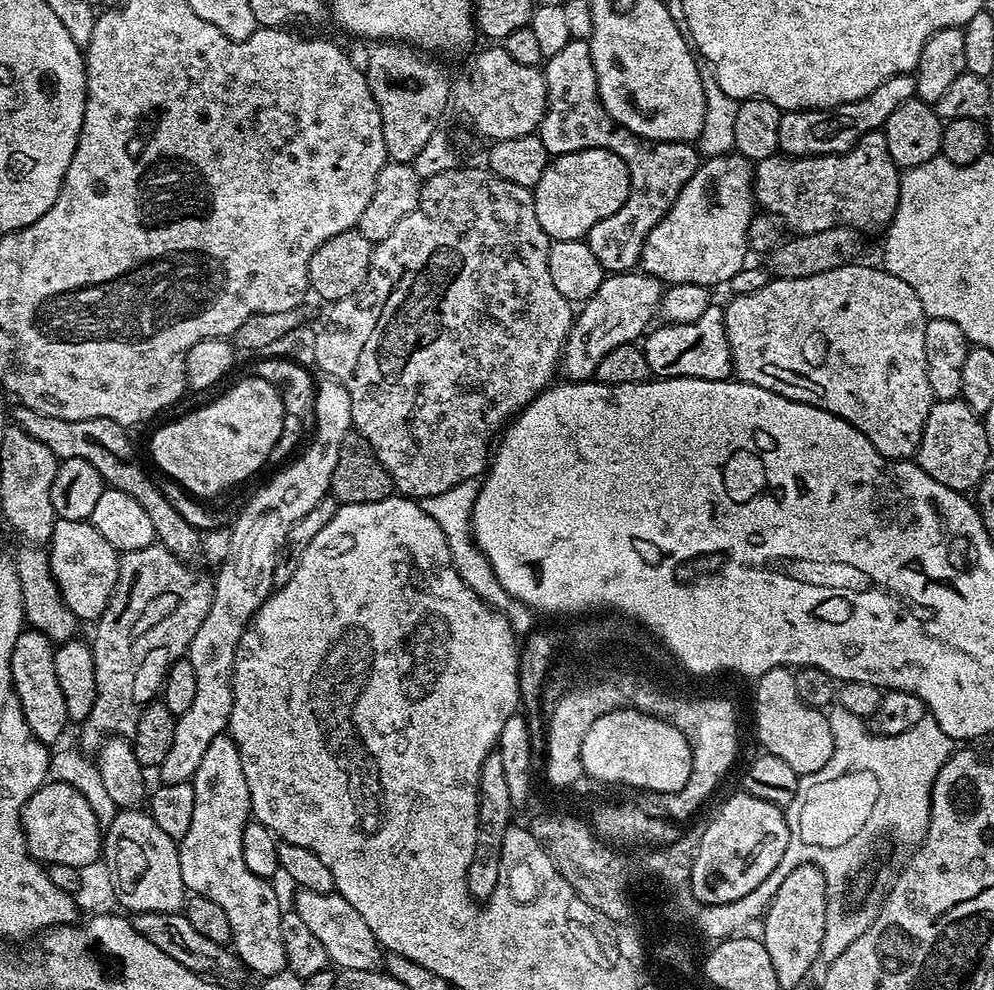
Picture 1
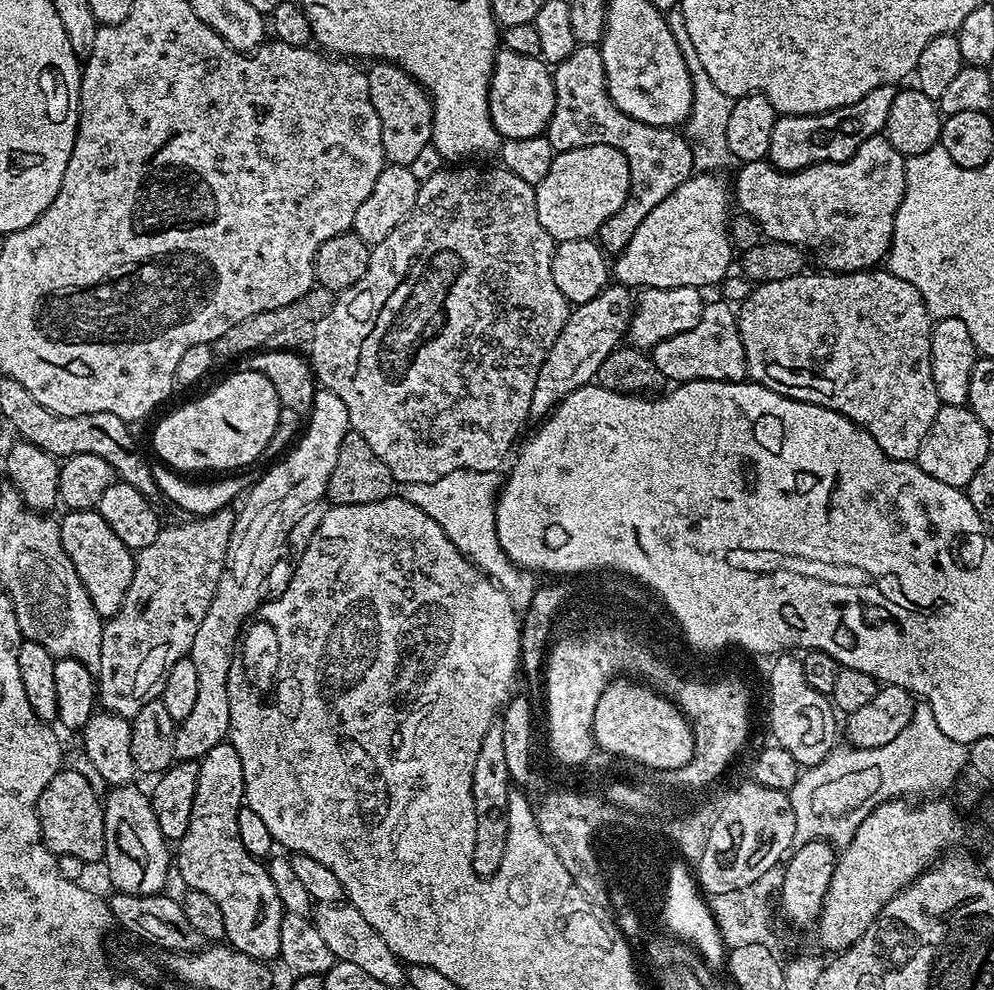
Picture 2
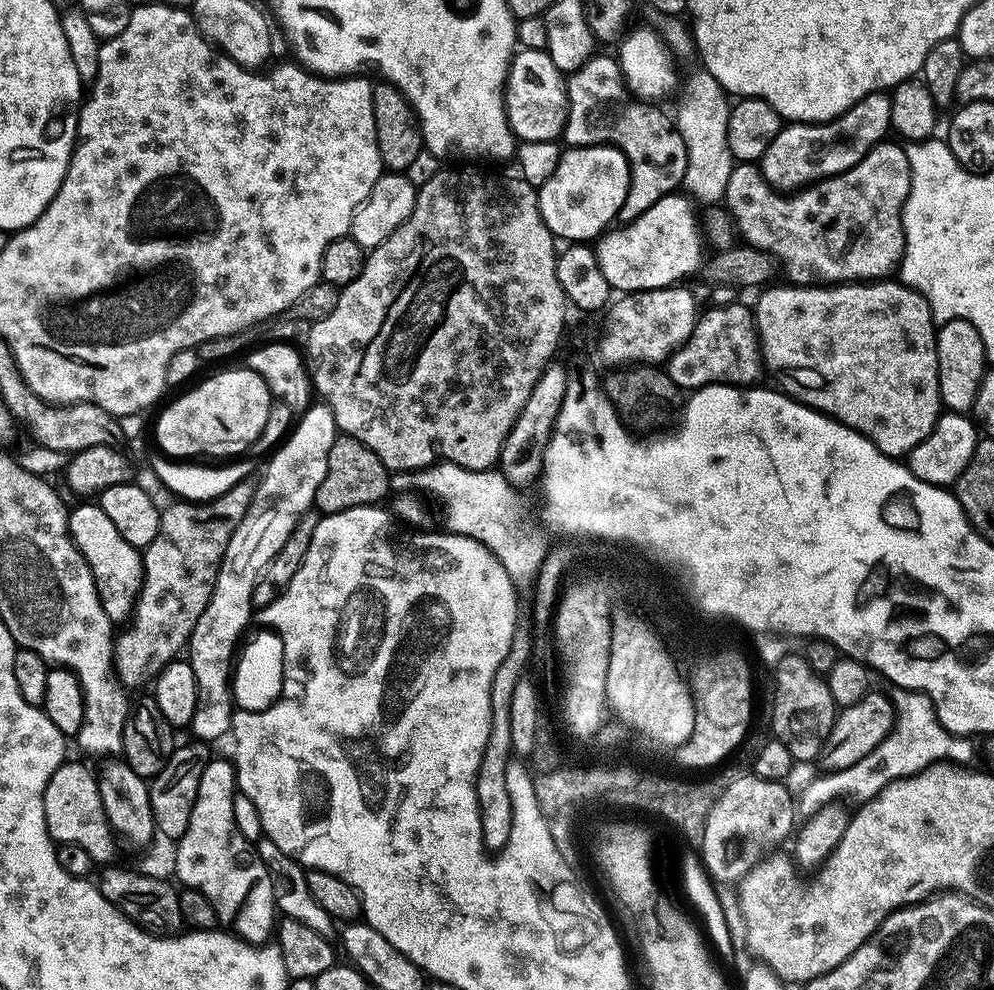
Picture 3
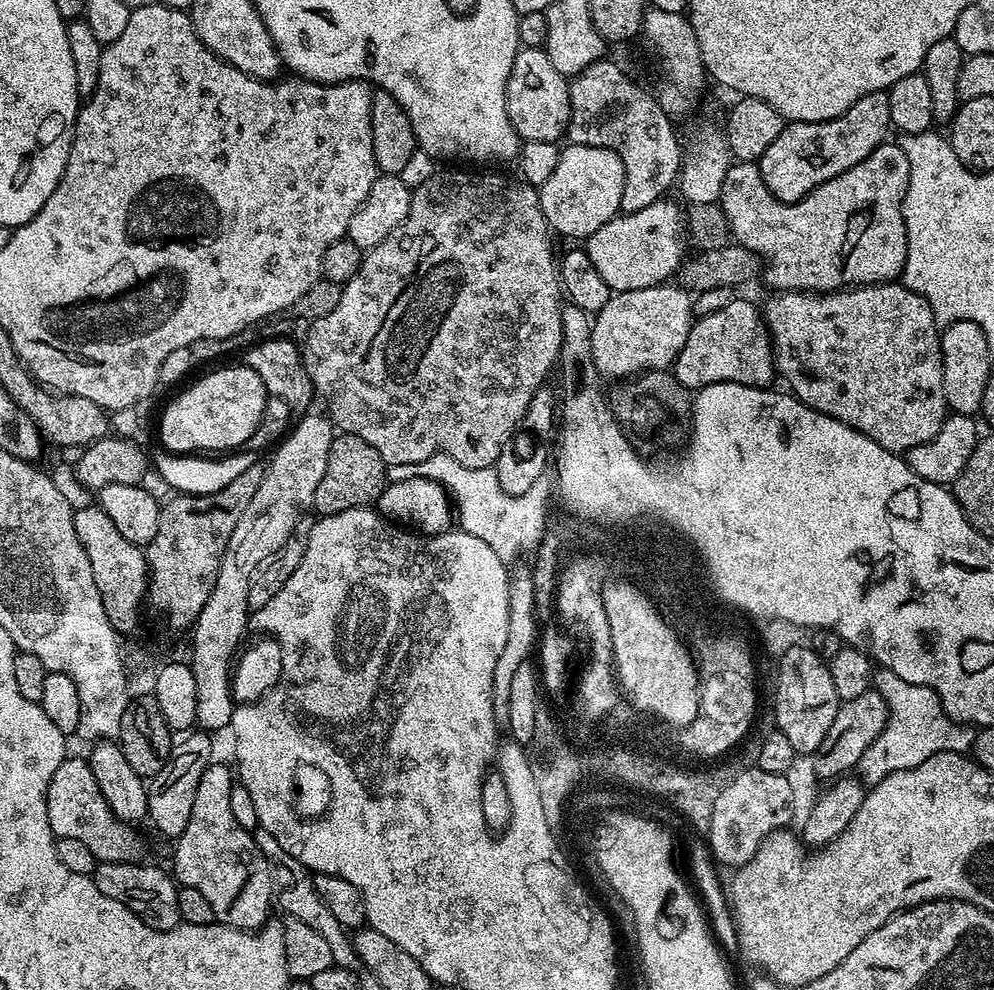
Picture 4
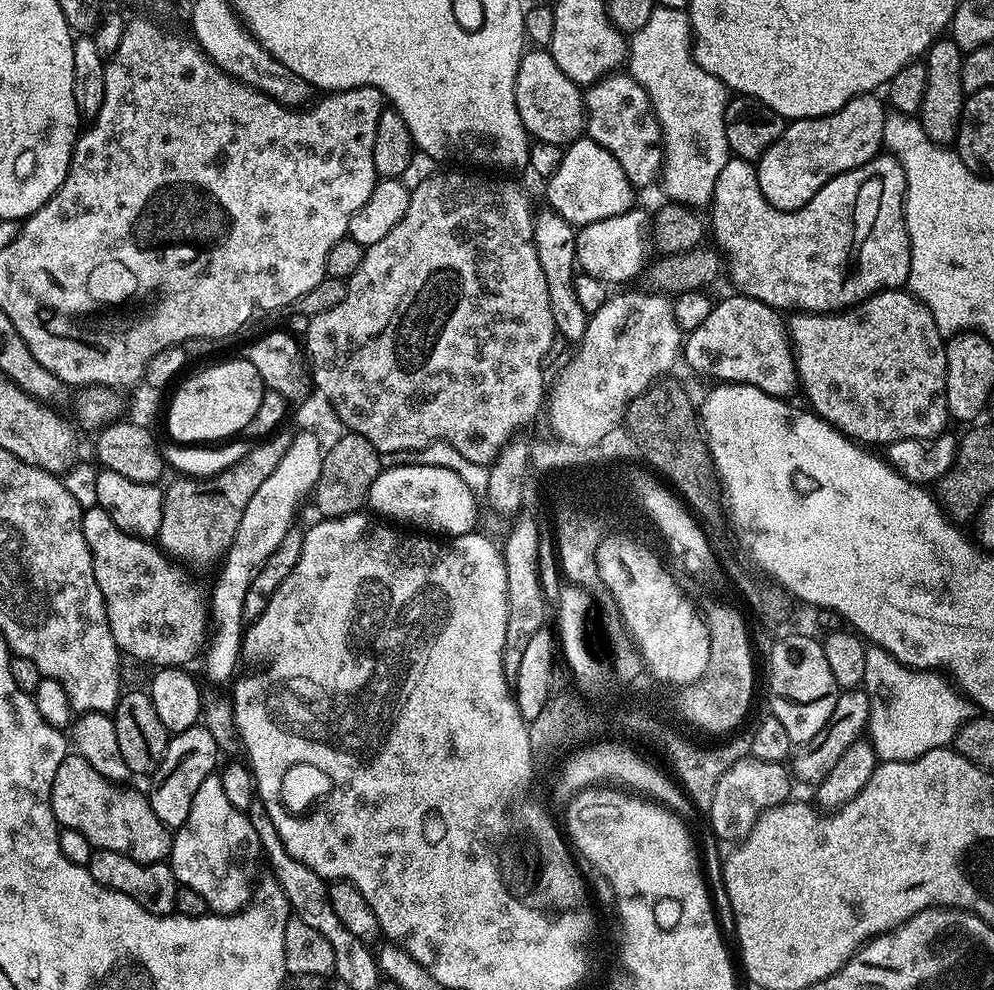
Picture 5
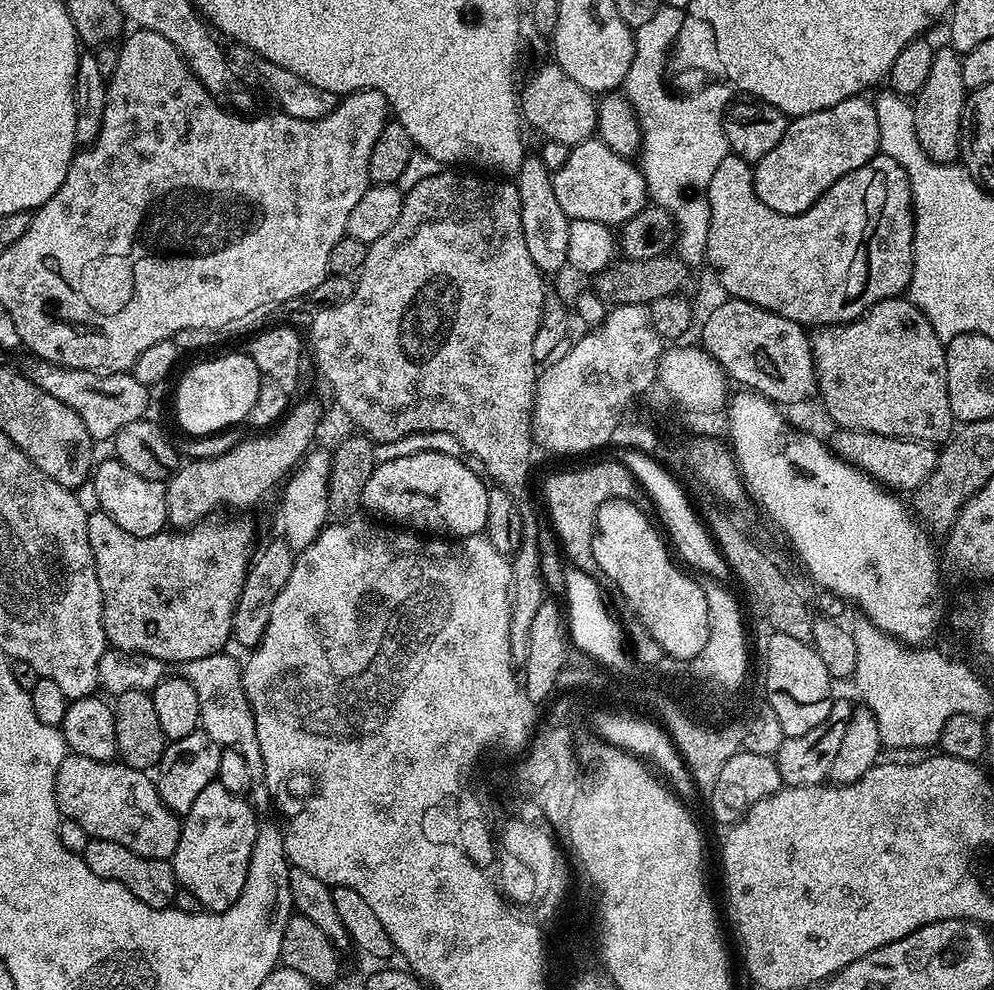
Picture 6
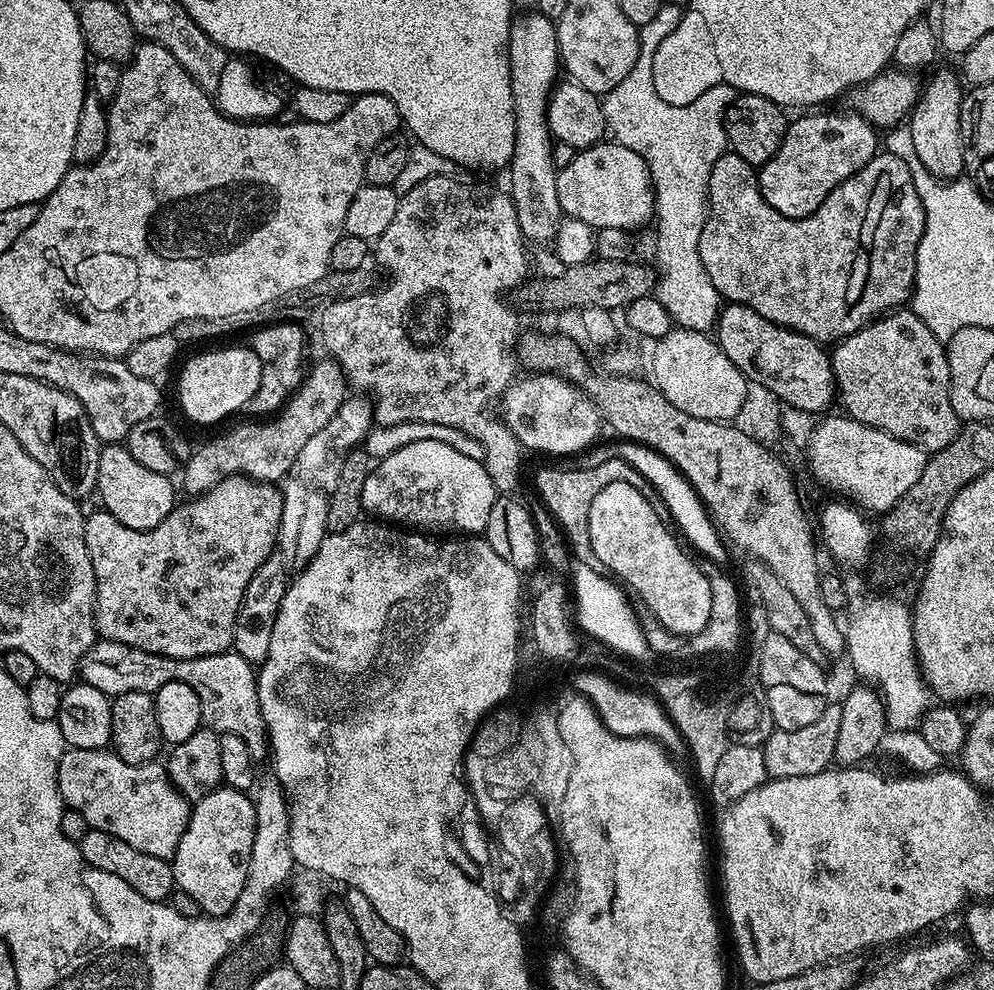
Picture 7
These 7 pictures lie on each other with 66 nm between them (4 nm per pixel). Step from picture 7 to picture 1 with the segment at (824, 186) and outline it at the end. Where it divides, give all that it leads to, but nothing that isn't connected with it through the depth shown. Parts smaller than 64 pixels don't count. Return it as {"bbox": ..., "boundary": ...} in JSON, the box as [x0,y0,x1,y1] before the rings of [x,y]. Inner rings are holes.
{"bbox":[778,72,916,156],"boundary":[[[903,72],[894,78],[886,78],[882,86],[870,90],[866,98],[854,104],[840,104],[827,110],[805,110],[784,112],[778,122],[779,151],[786,156],[836,156],[839,152],[849,152],[861,136],[883,129],[886,118],[902,106],[902,102],[916,96],[915,75]]]}

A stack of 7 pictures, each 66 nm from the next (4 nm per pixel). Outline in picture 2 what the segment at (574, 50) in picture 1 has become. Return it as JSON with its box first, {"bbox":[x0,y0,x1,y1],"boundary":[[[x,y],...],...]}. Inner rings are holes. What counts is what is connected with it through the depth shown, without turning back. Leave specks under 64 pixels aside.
{"bbox":[546,44,694,254],"boundary":[[[577,44],[561,64],[555,65],[552,81],[556,87],[556,102],[546,129],[552,149],[557,153],[586,146],[614,146],[630,166],[632,189],[628,191],[624,208],[606,218],[598,233],[598,243],[605,253],[619,254],[634,238],[634,230],[642,226],[642,218],[693,176],[694,158],[687,135],[675,127],[650,126],[638,122],[638,118],[630,118],[630,114],[622,114],[608,93],[606,70],[597,45]]]}

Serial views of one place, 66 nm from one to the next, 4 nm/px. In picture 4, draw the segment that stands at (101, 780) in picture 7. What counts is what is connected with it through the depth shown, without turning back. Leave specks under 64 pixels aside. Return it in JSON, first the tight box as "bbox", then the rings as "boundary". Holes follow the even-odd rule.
{"bbox":[46,758,145,864],"boundary":[[[66,758],[54,770],[46,794],[46,814],[53,836],[79,838],[94,854],[98,862],[126,862],[134,864],[145,859],[144,840],[131,823],[118,819],[110,810],[106,798],[98,790],[98,782],[87,759]]]}

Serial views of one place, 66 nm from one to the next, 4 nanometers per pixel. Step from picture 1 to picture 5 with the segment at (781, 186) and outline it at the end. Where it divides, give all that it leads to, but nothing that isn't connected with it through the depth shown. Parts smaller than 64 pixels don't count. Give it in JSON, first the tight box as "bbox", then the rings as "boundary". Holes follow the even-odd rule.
{"bbox":[710,154,912,314],"boundary":[[[878,154],[874,159],[866,161],[862,166],[830,178],[830,182],[826,182],[826,186],[822,186],[822,190],[818,190],[818,194],[814,194],[814,198],[810,198],[810,202],[806,202],[806,206],[802,206],[793,212],[783,212],[774,206],[770,206],[770,202],[766,202],[766,198],[758,186],[758,174],[756,173],[755,163],[750,160],[730,158],[726,162],[726,166],[722,166],[722,174],[718,174],[716,185],[714,186],[714,194],[710,205],[710,213],[712,212],[712,218],[710,216],[710,232],[712,236],[713,234],[716,235],[715,247],[727,259],[728,256],[732,259],[732,284],[736,287],[733,289],[739,295],[749,296],[777,310],[796,308],[792,310],[800,314],[831,314],[861,304],[863,300],[869,300],[875,292],[900,290],[907,285],[908,276],[912,273],[910,270],[912,247],[908,237],[908,227],[904,221],[905,190],[906,174],[899,162],[896,161],[895,156]]]}

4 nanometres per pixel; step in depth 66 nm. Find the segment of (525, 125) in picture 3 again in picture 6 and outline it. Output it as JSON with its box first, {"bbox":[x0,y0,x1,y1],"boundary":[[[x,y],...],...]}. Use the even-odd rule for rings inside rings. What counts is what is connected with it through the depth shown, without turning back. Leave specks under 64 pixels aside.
{"bbox":[518,62,598,146],"boundary":[[[548,62],[548,64],[542,65],[541,68],[538,69],[528,81],[525,82],[524,88],[522,84],[522,91],[518,96],[518,103],[520,105],[523,119],[526,121],[527,127],[529,124],[534,131],[541,132],[541,137],[543,137],[544,140],[553,140],[554,142],[562,142],[563,144],[571,146],[574,144],[581,144],[582,142],[586,142],[587,140],[593,139],[593,137],[596,136],[596,109],[598,104],[594,99],[593,93],[587,92],[582,86],[578,86],[578,82],[574,82],[574,78],[570,78],[570,74],[566,74],[554,62]]]}

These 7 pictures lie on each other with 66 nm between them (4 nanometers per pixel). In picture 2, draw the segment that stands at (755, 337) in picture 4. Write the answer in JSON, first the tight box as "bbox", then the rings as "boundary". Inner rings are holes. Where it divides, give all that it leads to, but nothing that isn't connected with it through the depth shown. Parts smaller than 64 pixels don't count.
{"bbox":[651,298,748,382],"boundary":[[[723,298],[705,303],[702,318],[694,330],[686,330],[674,338],[666,338],[651,349],[654,366],[668,382],[687,382],[690,380],[726,380],[740,382],[748,376],[748,367],[744,361],[744,347],[740,331],[736,325],[736,316],[731,303]]]}

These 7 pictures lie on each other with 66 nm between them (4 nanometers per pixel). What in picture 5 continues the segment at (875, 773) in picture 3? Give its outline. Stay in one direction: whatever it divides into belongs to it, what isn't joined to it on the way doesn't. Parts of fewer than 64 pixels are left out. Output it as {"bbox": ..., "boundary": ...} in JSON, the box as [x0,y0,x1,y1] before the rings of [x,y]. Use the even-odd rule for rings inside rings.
{"bbox":[862,646,974,762],"boundary":[[[875,646],[869,647],[866,654],[862,690],[872,703],[870,743],[880,762],[906,762],[935,748],[949,747],[957,730],[974,716],[973,705],[939,671],[907,668]]]}

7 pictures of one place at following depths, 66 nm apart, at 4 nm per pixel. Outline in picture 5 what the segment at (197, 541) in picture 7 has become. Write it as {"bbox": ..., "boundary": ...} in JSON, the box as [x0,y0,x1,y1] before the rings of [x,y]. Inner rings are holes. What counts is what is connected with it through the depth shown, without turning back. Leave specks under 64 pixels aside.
{"bbox":[80,506,210,668],"boundary":[[[98,506],[85,507],[80,517],[82,534],[94,562],[94,578],[102,590],[106,614],[110,622],[110,634],[125,657],[145,660],[160,668],[178,668],[191,665],[191,660],[205,651],[210,639],[210,600],[204,592],[186,576],[185,569],[173,562],[155,543],[140,540],[126,534],[110,522],[110,514]]]}

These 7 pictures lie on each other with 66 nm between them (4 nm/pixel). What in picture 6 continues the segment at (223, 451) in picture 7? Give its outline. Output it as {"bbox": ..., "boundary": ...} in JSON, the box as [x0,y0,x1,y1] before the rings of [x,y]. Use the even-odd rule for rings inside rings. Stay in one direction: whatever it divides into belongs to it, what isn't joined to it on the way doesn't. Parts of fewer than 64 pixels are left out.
{"bbox":[166,400,320,530],"boundary":[[[304,400],[301,404],[293,403],[290,411],[271,430],[252,434],[249,440],[220,452],[217,456],[208,456],[205,460],[192,460],[181,463],[166,482],[166,506],[168,507],[168,524],[176,530],[187,530],[194,524],[209,519],[211,512],[216,512],[225,504],[228,508],[246,508],[256,504],[276,483],[279,485],[308,455],[313,447],[312,439],[320,428],[320,408],[312,400]]]}

